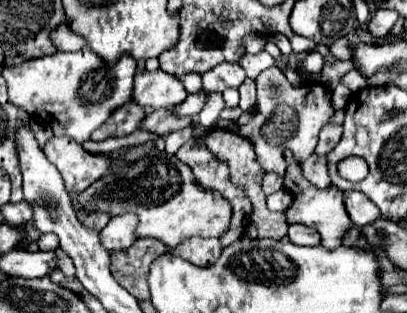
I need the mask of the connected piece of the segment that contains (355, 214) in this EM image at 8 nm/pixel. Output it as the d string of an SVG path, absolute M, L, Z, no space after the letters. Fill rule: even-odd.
M343 192L343 200L345 200L345 208L349 212L349 218L355 226L365 226L375 222L377 218L381 218L379 208L375 208L375 204L371 204L371 200L367 200L367 196L363 196L363 192Z

